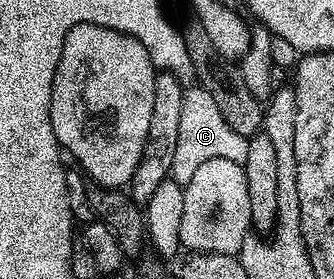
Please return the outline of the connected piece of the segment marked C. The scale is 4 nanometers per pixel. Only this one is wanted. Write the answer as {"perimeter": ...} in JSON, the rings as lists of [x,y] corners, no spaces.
{"perimeter":[[[201,87],[185,88],[184,97],[178,102],[180,118],[176,121],[176,137],[172,146],[171,180],[186,186],[194,176],[194,171],[209,159],[230,159],[243,165],[248,154],[248,138],[243,137],[222,117],[210,91]]]}

